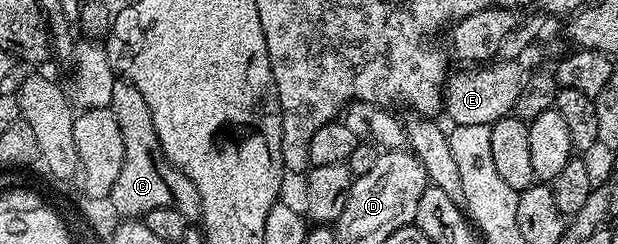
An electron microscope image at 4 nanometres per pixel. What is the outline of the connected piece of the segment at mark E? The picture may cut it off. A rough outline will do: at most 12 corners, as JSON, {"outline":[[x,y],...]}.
{"outline":[[517,59],[447,76],[443,114],[455,126],[513,114],[544,59]]}

